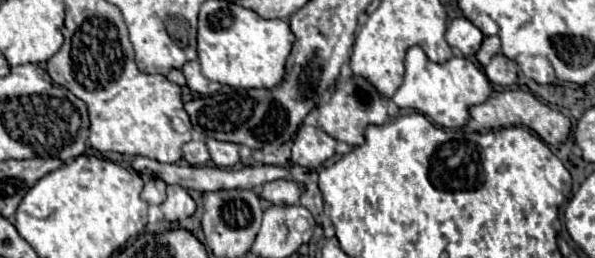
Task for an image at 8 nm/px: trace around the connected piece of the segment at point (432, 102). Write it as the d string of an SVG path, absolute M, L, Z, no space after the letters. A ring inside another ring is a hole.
M412 46L408 48L404 66L404 82L392 96L392 102L398 108L412 108L420 112L444 128L464 126L468 120L468 106L484 102L492 92L486 76L468 58L450 58L448 62L436 64L428 60L420 46Z

